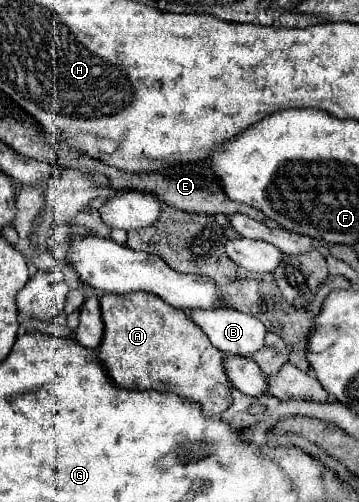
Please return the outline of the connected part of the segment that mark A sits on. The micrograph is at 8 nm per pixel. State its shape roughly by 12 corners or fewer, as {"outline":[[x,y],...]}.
{"outline":[[103,294],[115,384],[231,406],[225,356],[159,296]]}

